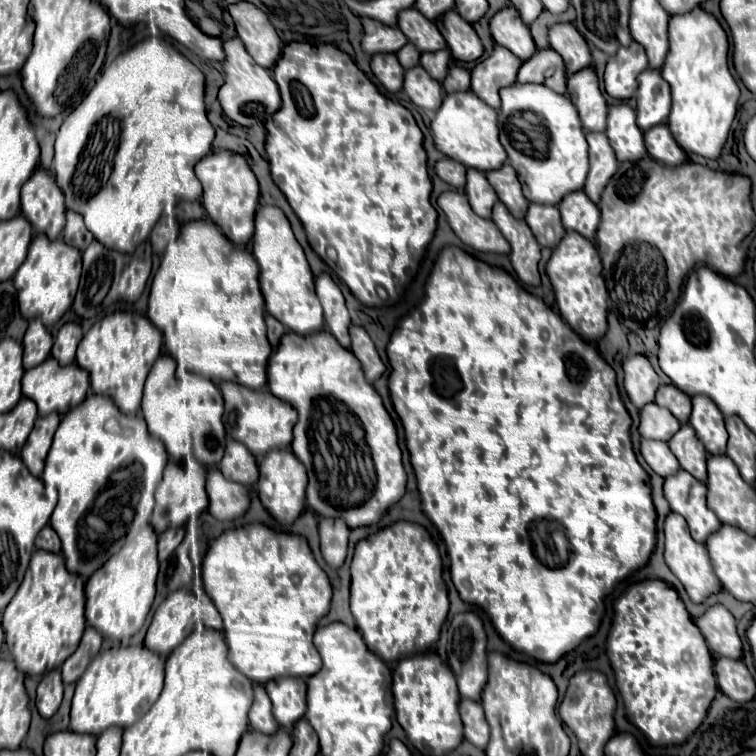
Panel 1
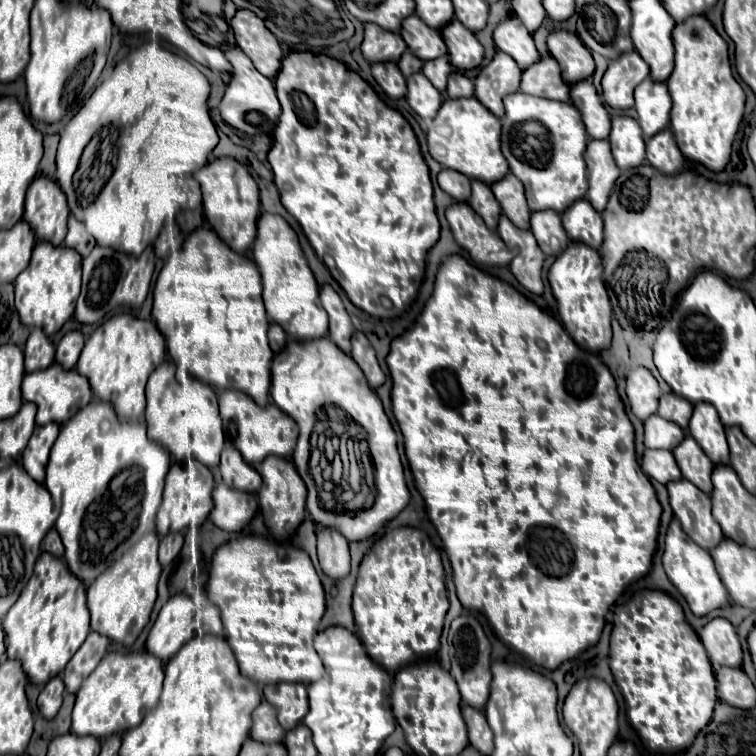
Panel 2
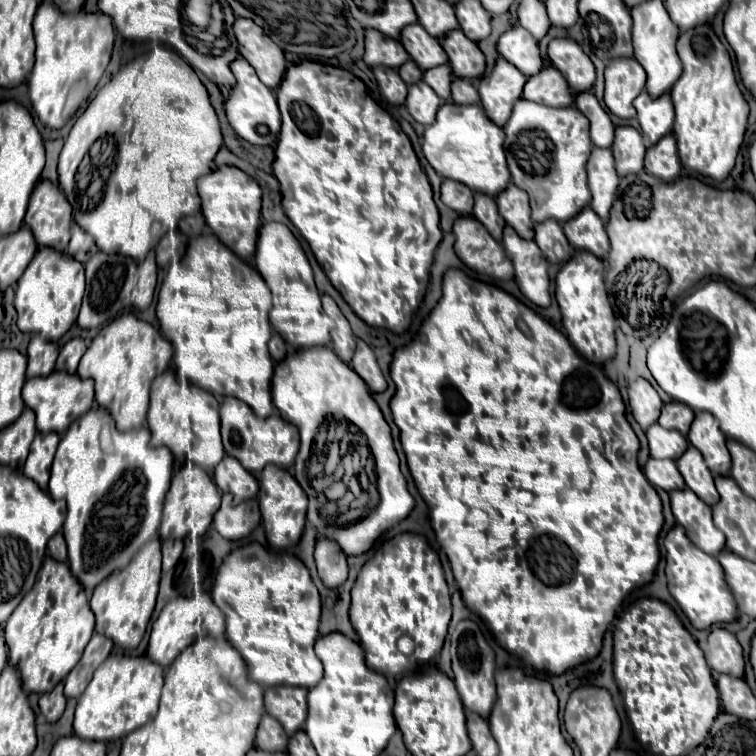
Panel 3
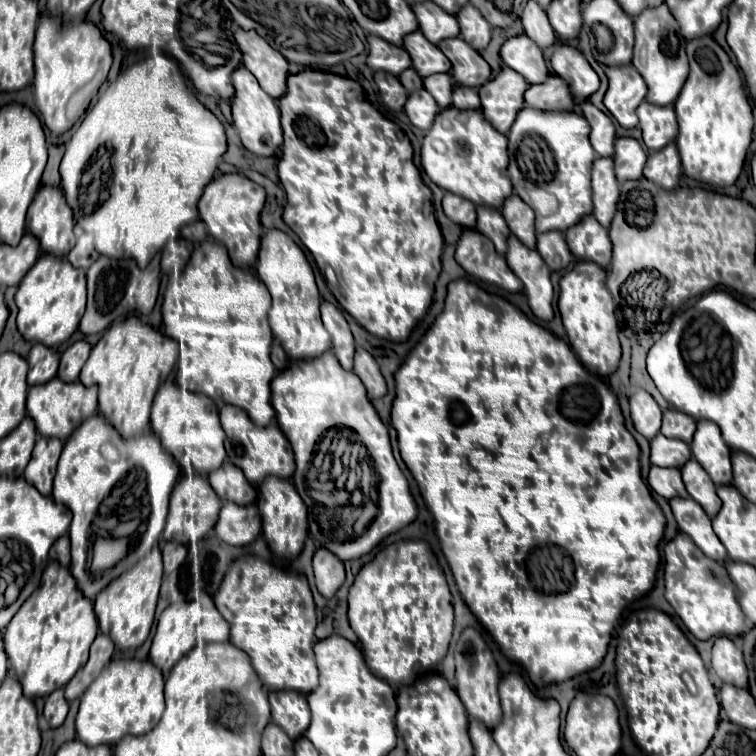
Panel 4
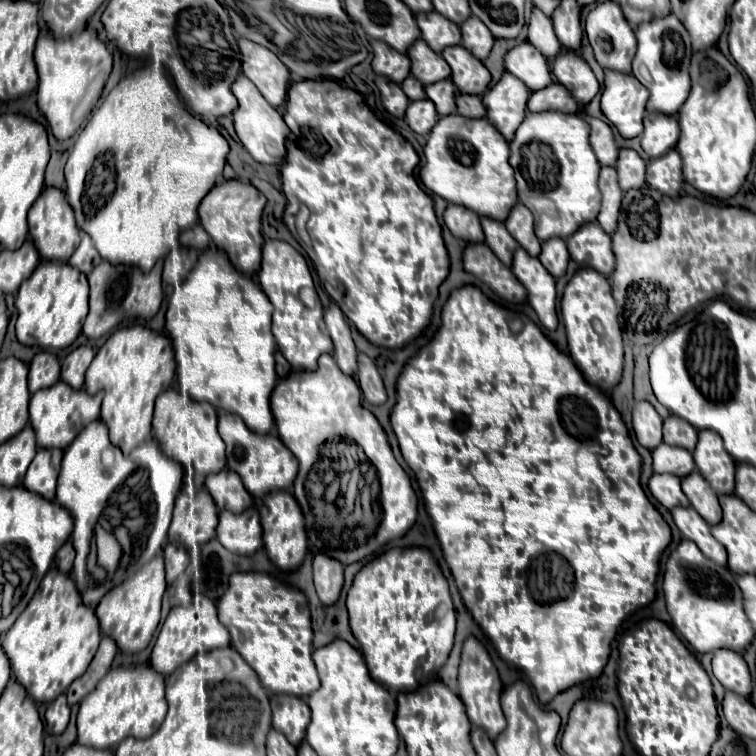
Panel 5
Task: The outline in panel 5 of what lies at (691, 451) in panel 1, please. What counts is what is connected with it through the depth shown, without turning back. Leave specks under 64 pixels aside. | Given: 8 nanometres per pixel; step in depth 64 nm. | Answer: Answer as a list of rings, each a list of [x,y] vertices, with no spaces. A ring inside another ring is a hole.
[[[694,470],[682,478],[682,488],[684,488],[684,494],[688,496],[690,504],[700,512],[700,516],[708,524],[720,522],[722,508],[720,508],[718,496],[716,496],[716,492],[712,492],[710,484],[698,470]]]

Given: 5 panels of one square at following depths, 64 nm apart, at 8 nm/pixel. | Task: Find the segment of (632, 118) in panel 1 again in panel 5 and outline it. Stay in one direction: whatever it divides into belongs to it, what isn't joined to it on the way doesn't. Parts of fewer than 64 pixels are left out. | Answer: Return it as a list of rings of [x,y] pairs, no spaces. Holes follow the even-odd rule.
[[[620,148],[618,160],[616,160],[616,172],[618,172],[618,182],[620,182],[622,190],[642,188],[646,162],[642,160],[642,156],[636,150]]]

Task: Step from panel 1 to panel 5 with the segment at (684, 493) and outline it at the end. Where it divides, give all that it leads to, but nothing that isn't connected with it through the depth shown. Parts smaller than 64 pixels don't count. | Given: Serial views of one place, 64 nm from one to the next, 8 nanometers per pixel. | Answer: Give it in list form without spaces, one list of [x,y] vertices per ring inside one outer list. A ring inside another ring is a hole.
[[[692,506],[672,508],[672,518],[682,536],[696,542],[696,546],[702,550],[704,556],[708,556],[720,566],[726,566],[726,548],[712,536],[710,524]]]

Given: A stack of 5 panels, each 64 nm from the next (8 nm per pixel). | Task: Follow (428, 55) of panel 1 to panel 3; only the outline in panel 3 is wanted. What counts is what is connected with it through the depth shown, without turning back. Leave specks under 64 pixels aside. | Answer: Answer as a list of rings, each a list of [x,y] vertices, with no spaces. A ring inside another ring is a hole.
[[[440,64],[436,68],[428,68],[424,72],[424,82],[432,86],[432,90],[442,98],[450,100],[450,82],[452,82],[452,68],[448,64]]]

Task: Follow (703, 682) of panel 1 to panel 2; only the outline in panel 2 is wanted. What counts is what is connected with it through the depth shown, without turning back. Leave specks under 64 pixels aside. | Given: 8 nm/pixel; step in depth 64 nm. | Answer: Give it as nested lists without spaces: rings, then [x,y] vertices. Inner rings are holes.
[[[640,590],[636,594],[632,594],[632,598],[626,602],[626,604],[617,605],[616,608],[622,608],[618,612],[618,620],[614,620],[614,628],[612,628],[612,636],[610,636],[610,668],[612,668],[612,674],[614,674],[614,680],[626,700],[626,708],[628,708],[628,720],[632,722],[632,726],[636,728],[636,732],[642,736],[642,742],[644,746],[648,748],[656,748],[656,750],[662,750],[662,752],[678,752],[678,750],[684,750],[688,748],[688,744],[692,744],[696,732],[700,732],[700,728],[704,728],[704,724],[708,724],[708,720],[712,718],[712,708],[716,704],[716,678],[714,678],[714,672],[712,672],[712,664],[708,660],[708,654],[706,654],[706,648],[702,644],[702,640],[698,638],[698,634],[694,632],[694,628],[686,622],[686,616],[684,616],[684,610],[680,606],[680,602],[676,602],[670,594],[666,594],[664,590]]]

